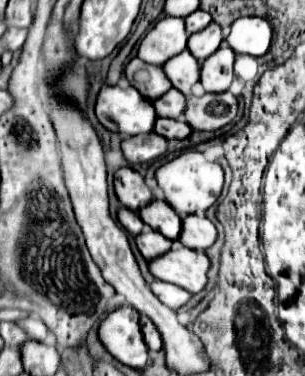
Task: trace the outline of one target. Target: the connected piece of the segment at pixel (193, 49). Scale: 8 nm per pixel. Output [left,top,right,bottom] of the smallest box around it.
[187,22,223,62]

